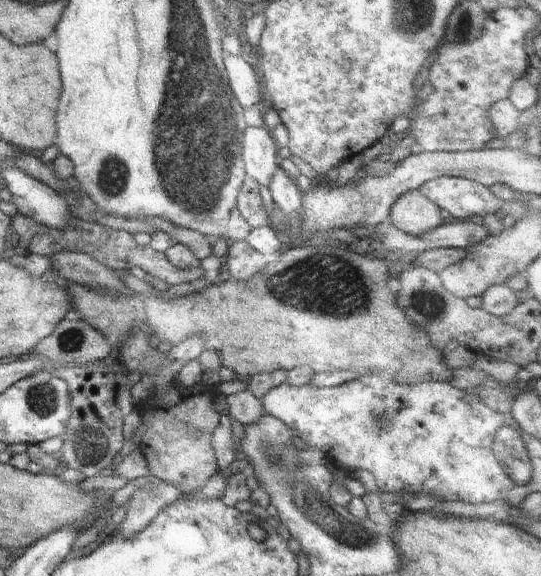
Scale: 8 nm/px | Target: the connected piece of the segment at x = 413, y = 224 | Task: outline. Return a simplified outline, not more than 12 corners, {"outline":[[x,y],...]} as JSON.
{"outline":[[419,189],[391,206],[391,226],[414,237],[445,222]]}

